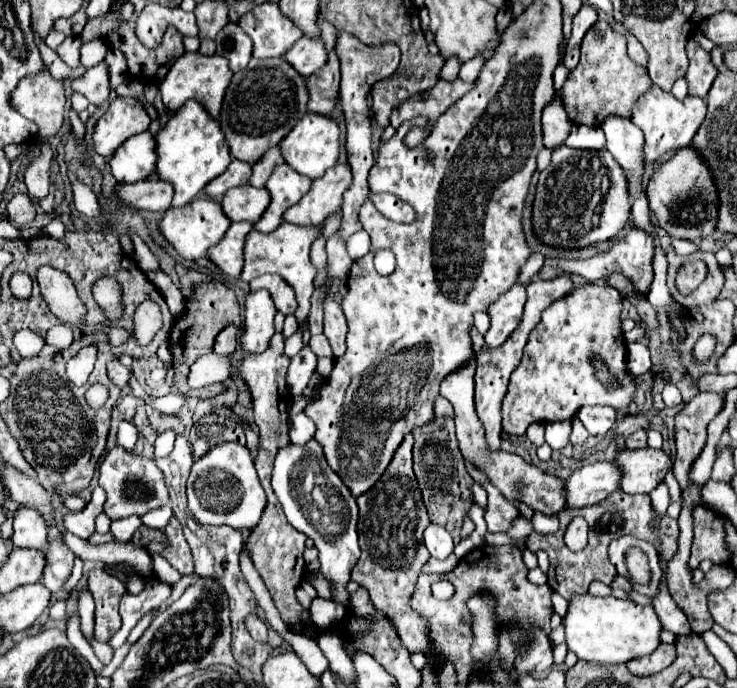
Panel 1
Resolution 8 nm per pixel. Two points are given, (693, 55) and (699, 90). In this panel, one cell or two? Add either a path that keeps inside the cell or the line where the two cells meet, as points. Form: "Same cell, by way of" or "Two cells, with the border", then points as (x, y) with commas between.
Same cell, by way of (698, 72)

